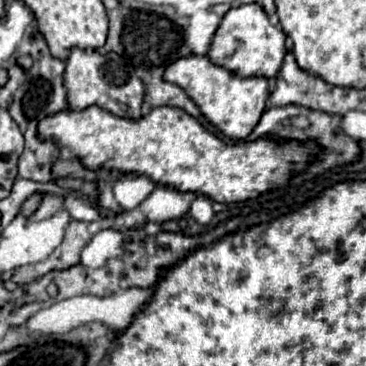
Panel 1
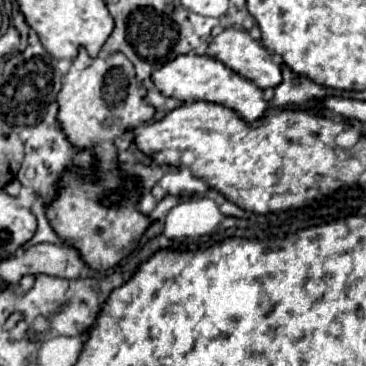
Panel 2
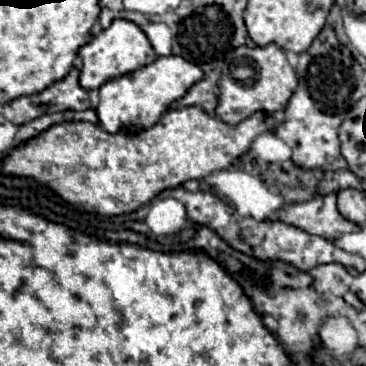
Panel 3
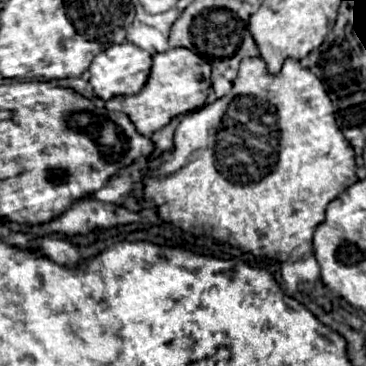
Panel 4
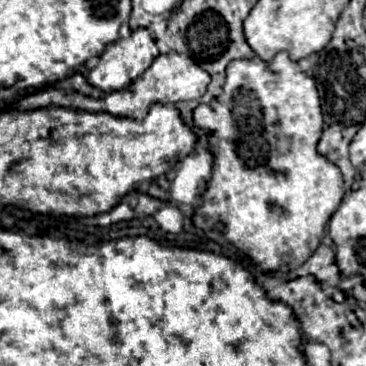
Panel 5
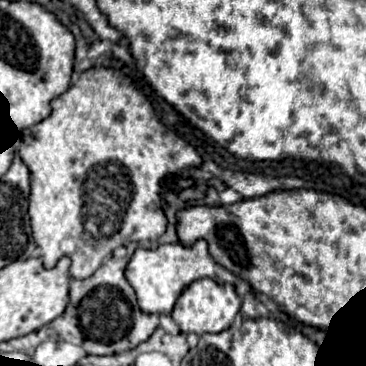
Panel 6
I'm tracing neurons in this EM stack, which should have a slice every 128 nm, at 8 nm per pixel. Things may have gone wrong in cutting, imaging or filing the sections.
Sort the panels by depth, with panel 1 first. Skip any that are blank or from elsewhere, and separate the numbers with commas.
1, 3, 2, 5, 6, 4

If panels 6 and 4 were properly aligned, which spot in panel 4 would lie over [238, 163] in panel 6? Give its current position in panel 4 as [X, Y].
[135, 230]

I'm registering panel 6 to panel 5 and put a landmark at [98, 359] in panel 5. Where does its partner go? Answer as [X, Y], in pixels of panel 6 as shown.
[324, 34]

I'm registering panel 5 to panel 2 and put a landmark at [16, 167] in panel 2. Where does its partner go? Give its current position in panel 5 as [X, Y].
[352, 165]

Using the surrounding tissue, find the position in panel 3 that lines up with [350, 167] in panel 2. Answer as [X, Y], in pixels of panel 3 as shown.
[14, 176]

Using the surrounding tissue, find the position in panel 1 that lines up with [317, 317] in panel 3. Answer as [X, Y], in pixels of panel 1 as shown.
[58, 324]

